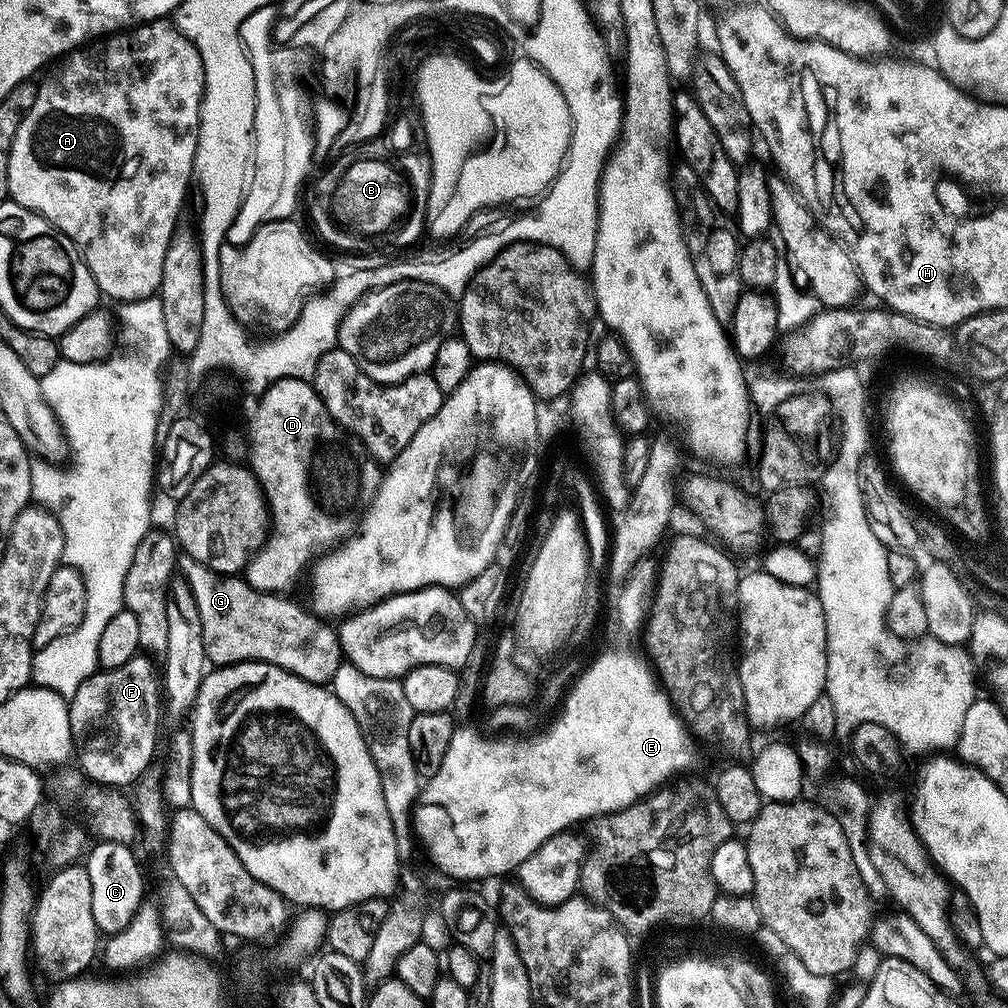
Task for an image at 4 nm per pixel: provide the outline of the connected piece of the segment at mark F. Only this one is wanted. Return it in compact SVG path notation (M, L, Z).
M137 654L117 668L97 670L70 698L68 709L75 747L78 749L79 767L89 781L100 786L111 786L124 790L135 785L143 772L153 767L152 759L156 756L156 739L160 736L160 716L162 720L162 676L144 654Z

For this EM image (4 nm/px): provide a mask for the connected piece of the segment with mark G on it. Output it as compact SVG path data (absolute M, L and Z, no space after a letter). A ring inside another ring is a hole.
M189 556L179 557L178 568L198 604L209 665L265 660L311 684L331 685L334 674L338 674L342 653L340 633L328 625L331 623L327 619L317 616L305 605L304 609L296 600L287 600L287 595L259 592L239 575L224 576Z

